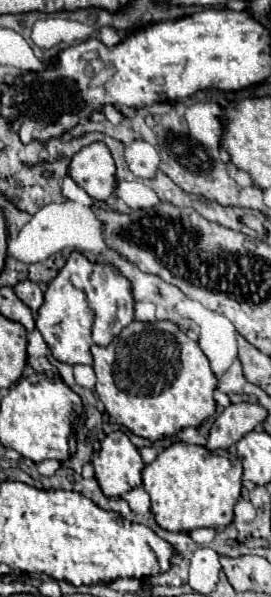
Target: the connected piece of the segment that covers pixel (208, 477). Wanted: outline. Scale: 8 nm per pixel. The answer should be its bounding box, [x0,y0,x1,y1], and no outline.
[143,442,241,532]

